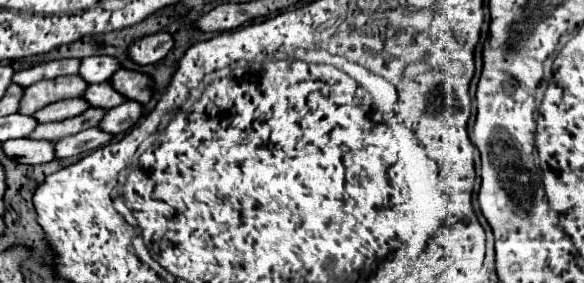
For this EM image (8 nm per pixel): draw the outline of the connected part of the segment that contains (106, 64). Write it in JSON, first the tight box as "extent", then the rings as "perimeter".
{"extent":[80,55,120,83],"perimeter":[[[110,55],[86,57],[80,65],[80,77],[84,77],[88,83],[102,83],[108,81],[110,75],[114,75],[114,71],[118,71],[120,67],[120,61]]]}

